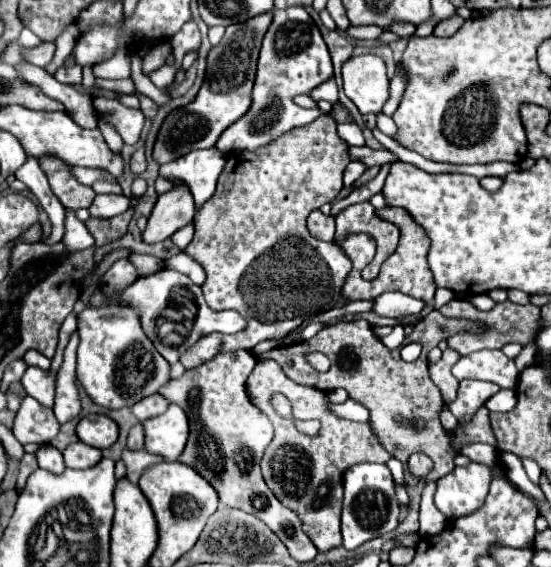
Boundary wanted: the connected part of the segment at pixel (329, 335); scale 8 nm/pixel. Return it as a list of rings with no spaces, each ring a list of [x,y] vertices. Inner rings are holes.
[[[432,310],[426,320],[422,320],[420,324],[414,326],[412,342],[422,344],[422,354],[412,364],[408,364],[408,362],[404,362],[400,358],[400,350],[388,350],[380,342],[380,338],[372,332],[372,326],[368,328],[366,320],[340,322],[336,326],[324,328],[322,332],[318,332],[310,340],[304,340],[304,342],[292,344],[292,346],[274,348],[270,352],[260,354],[258,358],[260,360],[268,360],[268,358],[276,360],[284,368],[286,376],[290,376],[294,382],[298,382],[302,386],[314,386],[314,388],[324,390],[324,392],[344,388],[350,394],[350,398],[354,398],[356,402],[364,404],[370,410],[370,426],[374,428],[376,436],[380,438],[382,446],[394,458],[398,458],[406,466],[410,454],[422,452],[428,458],[432,458],[432,462],[434,462],[432,472],[424,480],[438,480],[438,478],[442,478],[442,476],[446,476],[446,474],[450,474],[454,470],[456,452],[452,448],[448,430],[444,434],[444,426],[440,424],[440,412],[444,408],[444,400],[442,400],[442,394],[440,394],[438,386],[428,376],[426,356],[452,330],[456,330],[456,332],[464,332],[464,330],[482,332],[480,328],[484,328],[484,326],[476,324],[472,320],[444,318],[440,312]],[[308,352],[322,352],[322,354],[326,354],[330,358],[328,374],[322,374],[322,372],[314,370],[308,364],[308,360],[306,360]],[[396,416],[402,416],[402,422],[394,422]],[[418,418],[424,420],[424,430],[416,430],[416,428],[412,428],[408,424],[410,420],[418,420]]]

